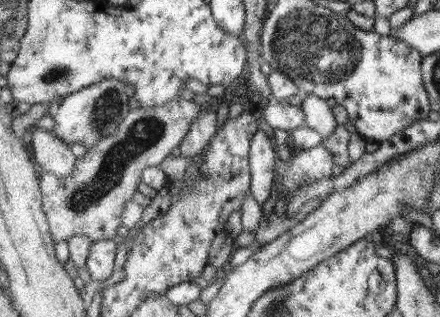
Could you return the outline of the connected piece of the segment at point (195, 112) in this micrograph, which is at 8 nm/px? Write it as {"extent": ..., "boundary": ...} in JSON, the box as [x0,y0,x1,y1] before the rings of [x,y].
{"extent":[39,99,201,242],"boundary":[[[175,99],[161,105],[161,107],[139,107],[131,109],[113,135],[107,135],[95,143],[95,147],[87,150],[84,157],[76,158],[74,170],[70,176],[59,177],[43,169],[39,169],[41,204],[47,217],[49,231],[53,241],[67,241],[76,235],[86,235],[91,242],[99,240],[113,240],[117,228],[122,225],[121,215],[123,206],[133,200],[133,194],[141,183],[141,174],[146,167],[159,166],[171,151],[183,143],[185,135],[195,117],[199,117],[201,107],[193,101]]]}

